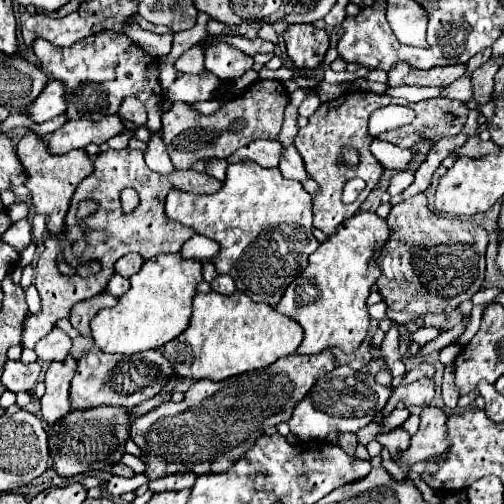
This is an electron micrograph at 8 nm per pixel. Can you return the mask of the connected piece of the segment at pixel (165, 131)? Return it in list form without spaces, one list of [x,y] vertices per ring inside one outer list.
[[[258,80],[244,94],[224,104],[218,112],[204,116],[190,104],[176,102],[162,114],[162,140],[176,170],[188,170],[204,158],[230,158],[238,148],[254,140],[278,140],[288,92],[278,80]]]

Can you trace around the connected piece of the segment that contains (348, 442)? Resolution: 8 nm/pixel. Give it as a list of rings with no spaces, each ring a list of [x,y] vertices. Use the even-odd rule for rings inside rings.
[[[352,432],[340,434],[338,444],[340,444],[340,448],[346,450],[348,454],[354,454],[354,450],[356,450],[356,446],[358,446],[358,438],[356,438],[356,434],[352,434]]]

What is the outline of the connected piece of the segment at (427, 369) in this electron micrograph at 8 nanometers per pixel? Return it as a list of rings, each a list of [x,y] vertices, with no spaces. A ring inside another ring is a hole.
[[[422,362],[418,366],[414,366],[410,372],[406,372],[406,376],[402,378],[402,384],[412,384],[414,380],[420,380],[420,378],[432,378],[434,376],[434,366],[428,364],[428,362]]]

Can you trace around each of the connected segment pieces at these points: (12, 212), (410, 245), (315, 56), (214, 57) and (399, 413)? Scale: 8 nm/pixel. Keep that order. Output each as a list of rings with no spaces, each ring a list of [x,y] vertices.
[[[16,202],[16,204],[12,204],[12,206],[8,208],[8,216],[12,218],[12,222],[26,218],[28,212],[30,212],[30,210],[28,210],[28,204],[24,204],[24,202]]]
[[[418,194],[406,202],[400,202],[392,207],[388,218],[390,226],[390,238],[382,246],[376,262],[380,268],[380,278],[376,280],[378,292],[382,294],[382,300],[388,304],[390,310],[402,310],[410,314],[426,314],[426,312],[452,312],[462,302],[470,300],[472,294],[476,294],[482,288],[486,264],[486,244],[488,234],[486,230],[472,222],[472,220],[460,220],[460,218],[444,218],[436,216],[428,210],[428,200],[424,194]]]
[[[292,24],[288,26],[288,30],[284,32],[284,42],[286,42],[286,52],[290,56],[290,60],[294,62],[294,66],[298,70],[314,70],[322,64],[324,54],[328,50],[328,32],[326,30],[316,30],[312,24]]]
[[[210,46],[204,52],[204,56],[206,56],[206,68],[224,80],[240,78],[254,64],[252,56],[240,50],[232,50],[230,46]]]
[[[396,408],[382,420],[383,433],[390,432],[396,426],[402,426],[408,416],[410,416],[408,408],[402,408],[402,410]]]

